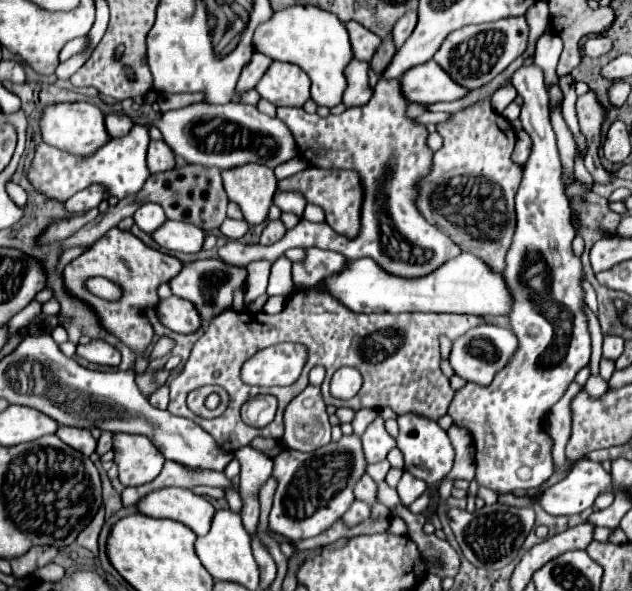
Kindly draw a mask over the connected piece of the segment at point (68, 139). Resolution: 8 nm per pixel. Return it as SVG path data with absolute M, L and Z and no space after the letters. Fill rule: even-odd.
M60 102L60 104L46 106L40 118L40 134L46 144L56 146L60 150L68 150L70 154L76 154L76 156L94 154L110 138L106 134L102 110L88 102Z

